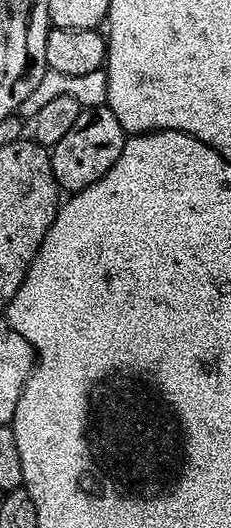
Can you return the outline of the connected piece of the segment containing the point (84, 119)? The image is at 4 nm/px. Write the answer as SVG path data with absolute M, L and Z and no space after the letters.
M83 106L80 117L76 117L72 124L72 129L68 129L68 133L64 133L63 139L56 141L49 152L52 173L59 188L63 192L73 193L88 189L88 185L100 181L100 177L104 177L104 173L108 173L108 169L116 165L116 157L120 157L127 138L127 132L122 130L120 121L116 121L116 113L112 113L110 107Z

